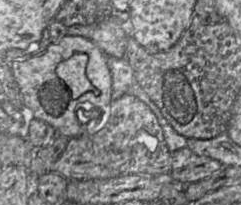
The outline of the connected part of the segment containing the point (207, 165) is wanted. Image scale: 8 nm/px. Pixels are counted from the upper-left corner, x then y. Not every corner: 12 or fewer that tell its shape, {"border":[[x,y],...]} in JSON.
{"border":[[185,147],[172,152],[171,176],[187,185],[223,165]]}

